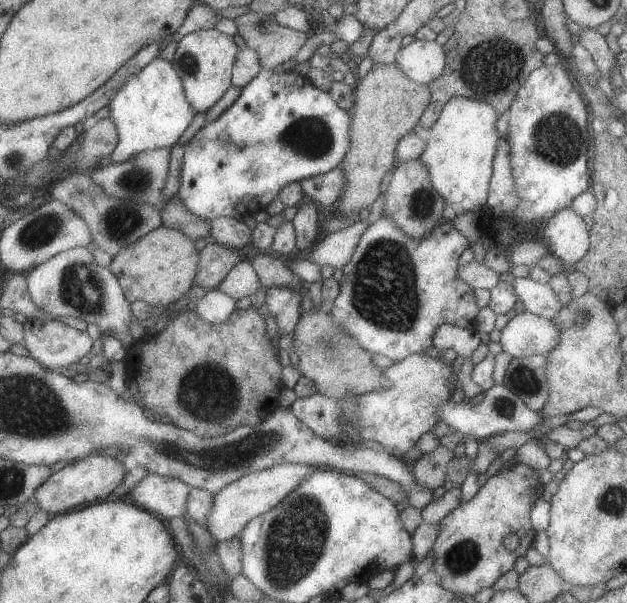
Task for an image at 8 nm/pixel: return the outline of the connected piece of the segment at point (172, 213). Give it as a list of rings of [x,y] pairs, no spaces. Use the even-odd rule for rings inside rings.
[[[177,194],[164,203],[164,209],[160,212],[160,217],[164,226],[180,230],[193,241],[200,238],[207,241],[211,239],[210,220],[192,215],[184,207],[184,203],[178,199]]]

